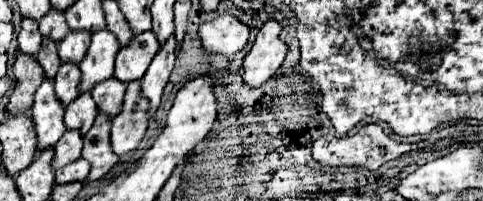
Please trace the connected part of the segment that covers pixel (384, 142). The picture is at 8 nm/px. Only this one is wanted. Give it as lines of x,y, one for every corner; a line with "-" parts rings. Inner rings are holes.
362,126
360,132
356,132
354,136
348,136
348,138
336,138
336,136
324,134
322,138
318,138
314,142
312,156
314,156
314,160
318,160
324,166
362,166
368,170
376,170
382,164
386,164
388,160
394,160
414,148
416,148
416,144
396,142
380,126

